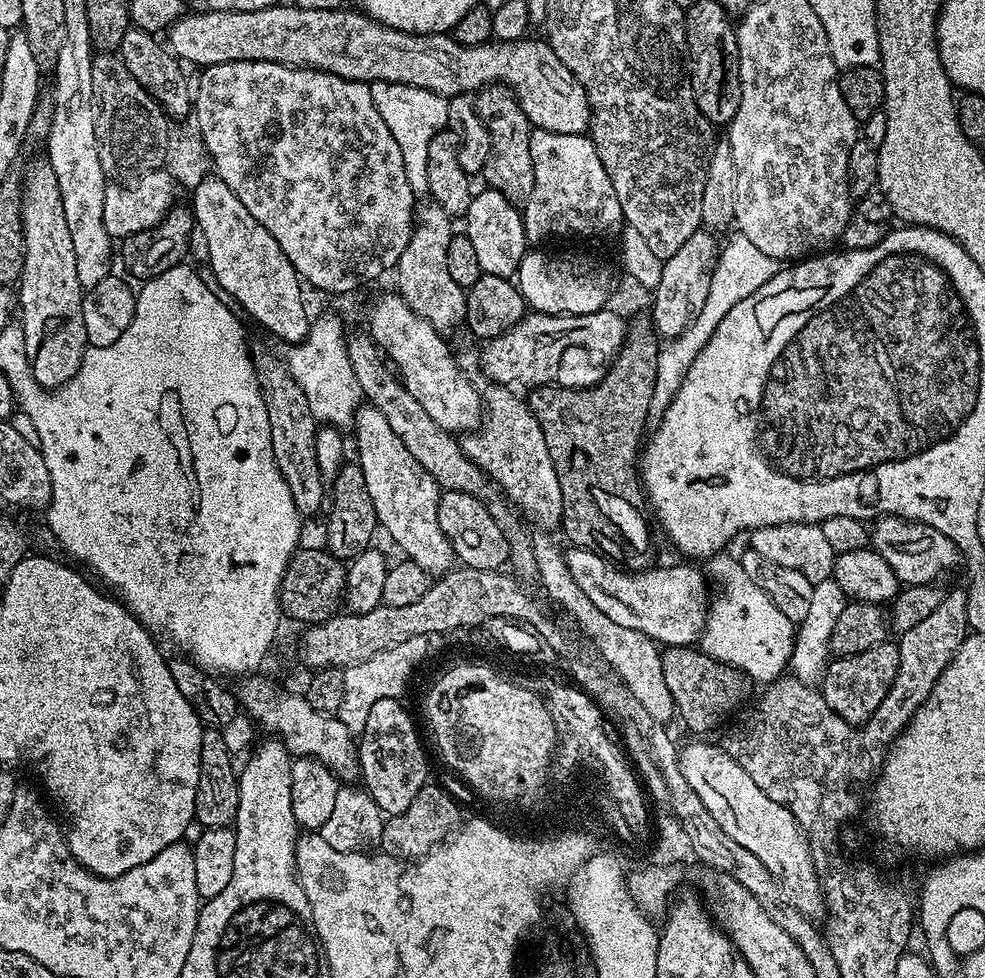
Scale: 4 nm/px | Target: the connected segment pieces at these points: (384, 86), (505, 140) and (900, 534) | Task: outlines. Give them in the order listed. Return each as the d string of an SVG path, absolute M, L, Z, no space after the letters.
M381 80L371 81L370 98L374 98L374 106L378 114L382 114L382 122L386 122L390 134L394 134L394 142L398 142L398 150L402 150L410 190L418 198L427 197L430 177L426 161L430 155L430 142L434 142L436 135L448 127L448 100L418 86Z
M486 84L475 93L476 113L490 130L490 158L482 173L487 183L502 193L511 204L523 206L534 190L534 162L530 158L532 125L511 88L504 84Z
M901 516L879 517L870 528L870 544L879 556L886 558L897 581L904 586L939 581L939 576L950 571L956 560L961 559L960 549L942 534L942 530L934 530L934 526L926 526L917 520L903 520Z

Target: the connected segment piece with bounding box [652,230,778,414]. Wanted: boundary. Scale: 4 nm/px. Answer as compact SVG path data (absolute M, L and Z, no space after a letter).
M739 230L733 231L732 234L725 244L723 241L719 249L714 274L710 278L710 294L706 294L706 303L702 305L702 310L698 310L695 318L684 327L681 336L671 337L661 347L658 354L658 374L654 382L653 413L662 414L668 409L672 399L676 397L676 392L682 386L694 358L698 358L706 342L710 342L714 330L718 330L718 322L722 322L722 318L726 318L726 314L730 314L730 310L734 310L734 306L738 306L742 298L750 298L750 294L758 290L758 286L766 286L766 282L770 282L770 278L774 278L778 270L778 261L770 258L770 254L758 250L758 246L754 246L754 242L746 238L746 234L742 234Z

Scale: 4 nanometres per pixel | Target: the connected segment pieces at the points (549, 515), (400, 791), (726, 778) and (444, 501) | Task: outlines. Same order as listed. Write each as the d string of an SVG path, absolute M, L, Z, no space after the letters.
M489 383L482 392L482 419L480 427L467 433L460 440L460 449L475 462L493 485L505 492L503 495L517 509L528 512L541 529L561 527L562 486L558 486L558 474L546 450L546 438L538 418L529 410L527 403L515 396L511 387Z
M378 698L378 702L370 706L370 714L366 714L366 726L358 733L360 778L363 787L388 816L402 814L406 806L410 806L410 802L418 798L422 786L430 780L428 756L424 753L424 744L416 733L416 724L412 721L411 714L400 703L401 701L397 698Z
M683 745L679 749L679 764L690 790L694 790L722 830L766 866L789 904L804 916L823 917L826 909L820 879L816 877L808 839L804 837L794 814L774 802L774 798L767 796L763 790L758 790L758 782L754 782L754 778L750 778L750 774L746 774L746 770L742 770L742 766L738 766L736 759L723 747Z
M441 491L438 526L442 526L442 534L446 534L450 542L453 557L463 567L494 571L503 569L509 563L510 553L506 534L502 526L494 522L494 514L490 514L487 503L481 497L471 496L465 492Z

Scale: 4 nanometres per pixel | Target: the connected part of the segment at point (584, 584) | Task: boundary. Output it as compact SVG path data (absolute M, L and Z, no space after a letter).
M569 547L564 552L570 578L578 582L582 594L618 626L638 630L657 645L689 647L699 641L708 620L710 592L704 585L705 573L684 564L674 568L649 567L645 571L629 571L612 563L597 552L585 548Z

